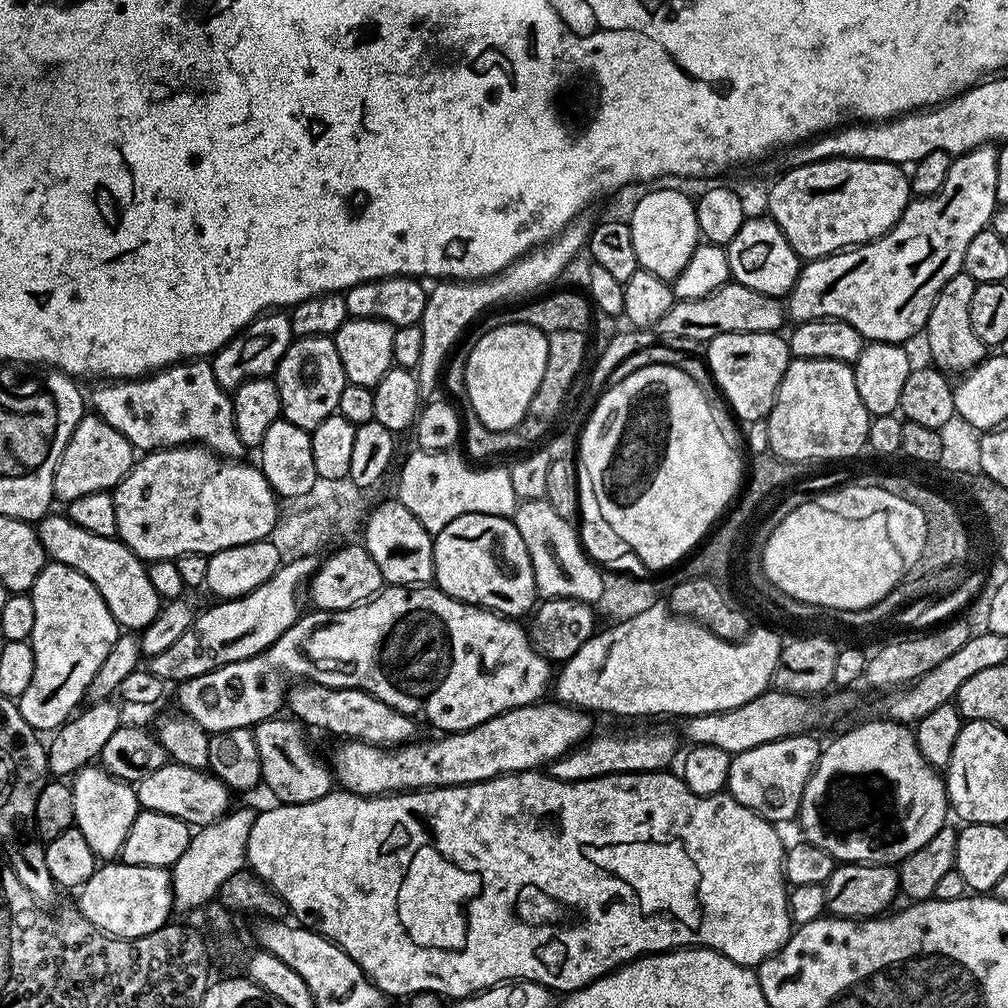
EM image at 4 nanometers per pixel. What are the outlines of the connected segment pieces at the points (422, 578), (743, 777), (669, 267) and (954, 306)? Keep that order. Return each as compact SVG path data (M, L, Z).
M399 498L384 500L363 521L365 550L374 558L378 570L388 586L424 586L433 579L433 533L428 532Z
M797 734L774 742L766 742L762 746L754 746L754 750L737 752L730 762L727 795L742 802L742 806L754 810L758 815L765 816L777 826L783 825L783 820L795 821L800 814L802 794L806 790L806 782L810 782L810 774L816 769L821 751L821 741L816 741L812 734Z
M656 186L653 192L648 192L636 205L632 208L632 216L627 217L628 225L630 226L630 234L634 234L634 254L638 254L638 262L640 267L644 268L650 274L658 274L658 278L667 280L669 282L676 279L678 274L682 274L683 267L686 266L686 262L690 260L690 254L694 254L696 245L701 243L702 237L700 235L700 227L698 226L698 218L696 217L696 205L694 203L693 197L688 197L686 193L679 192L676 188L660 188L664 186Z
M961 270L942 286L934 306L930 310L930 318L926 325L928 332L928 352L932 355L931 363L945 374L963 374L976 368L986 358L986 346L978 334L970 327L970 298L974 298L977 283L970 274Z

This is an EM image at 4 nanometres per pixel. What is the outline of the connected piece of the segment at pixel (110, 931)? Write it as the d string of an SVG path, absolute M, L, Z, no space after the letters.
M104 862L78 889L78 911L94 927L108 936L123 940L142 938L163 928L174 916L172 873L158 866L134 866L123 862Z

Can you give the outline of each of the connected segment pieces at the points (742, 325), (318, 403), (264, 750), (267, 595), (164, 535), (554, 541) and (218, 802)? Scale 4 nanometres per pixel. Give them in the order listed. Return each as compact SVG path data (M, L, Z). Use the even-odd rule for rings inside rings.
M729 282L714 290L714 294L706 294L706 298L673 299L670 310L658 318L654 332L664 340L678 337L707 342L718 334L779 333L784 320L786 321L786 304L783 299L750 290L750 286Z
M301 336L293 339L292 345L282 354L274 373L274 379L280 395L280 415L294 426L313 429L327 416L333 415L338 406L338 397L345 386L342 358L338 358L335 339L331 336Z
M277 714L271 720L264 720L255 725L256 741L258 742L258 754L260 755L260 779L263 787L268 787L282 804L301 804L302 802L314 802L322 798L327 792L333 791L334 773L327 763L324 764L316 757L314 749L308 745L309 733L305 731L299 720L287 718L283 720L283 715Z
M303 556L297 560L281 563L273 576L266 578L262 586L250 590L245 596L235 596L233 600L212 602L205 612L197 611L192 625L173 642L162 654L147 661L148 671L158 674L166 682L183 682L198 678L210 670L218 670L227 664L237 664L249 660L271 648L290 626L294 626L302 615L300 595L305 595L306 585L311 581L318 567L316 556Z
M181 446L178 448L157 448L154 452L141 455L133 464L132 469L126 474L126 478L122 478L122 482L112 489L112 501L114 502L114 518L116 519L116 536L124 543L129 550L135 554L138 559L145 562L153 560L177 560L180 556L185 556L191 552L201 554L211 554L221 552L227 548L234 546L242 546L250 542L258 542L259 540L267 540L272 535L276 520L280 516L280 508L278 507L278 497L272 491L270 482L264 477L263 472L255 463L240 464L239 459L225 458L217 456L214 452L209 452L203 446Z
M545 499L519 501L510 519L518 526L518 534L522 534L526 550L530 550L536 591L541 597L570 598L591 605L600 601L605 573L585 552L584 545L580 543L580 533L574 527L573 521L561 518L554 511L554 506L550 506L550 502Z
M175 762L162 765L154 770L154 774L146 774L146 778L135 785L135 790L141 809L170 814L189 826L215 824L230 808L230 789L217 776L212 775L211 771L182 766Z

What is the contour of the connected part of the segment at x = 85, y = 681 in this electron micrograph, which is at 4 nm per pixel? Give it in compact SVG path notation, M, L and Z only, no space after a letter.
M45 563L30 595L34 602L34 630L30 641L34 650L34 678L26 694L19 696L18 703L22 718L26 718L28 725L37 733L48 734L65 724L81 707L94 674L98 674L102 662L106 662L106 654L110 654L110 646L114 646L114 642L122 635L122 629L96 587L78 570L65 564Z

